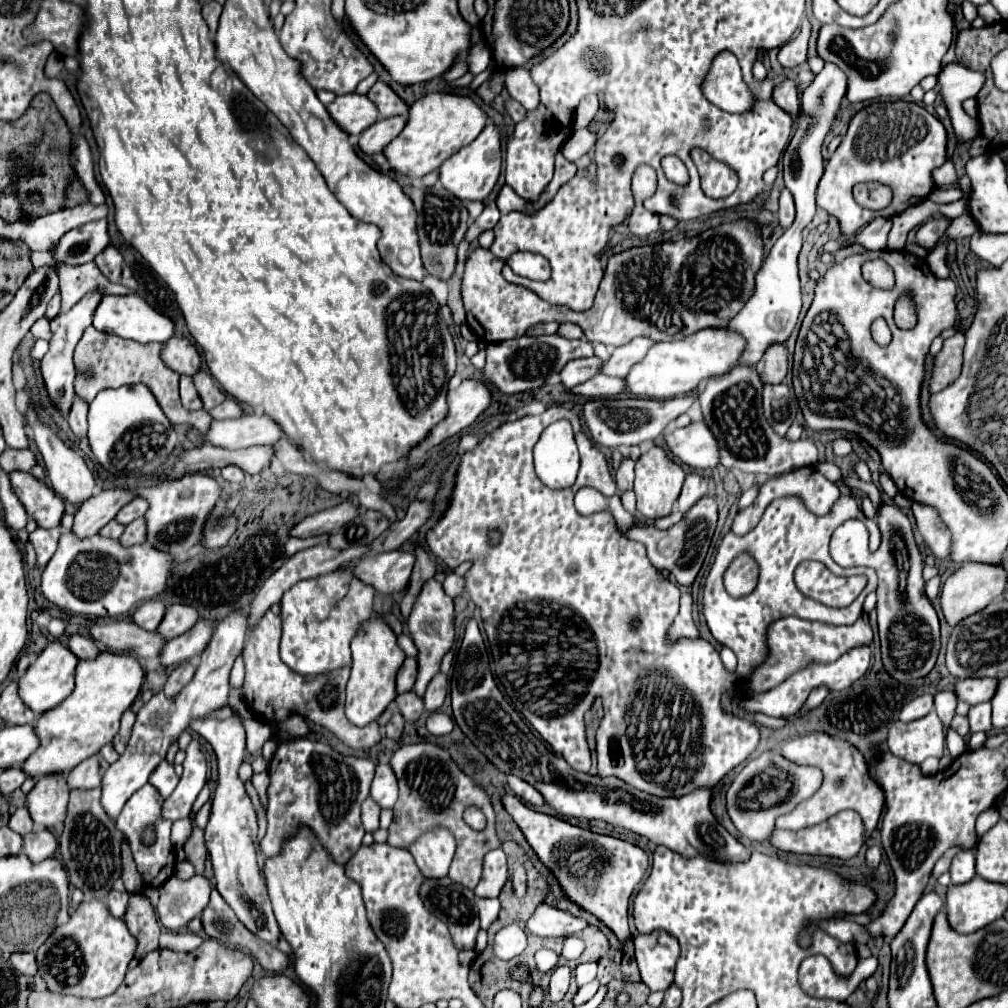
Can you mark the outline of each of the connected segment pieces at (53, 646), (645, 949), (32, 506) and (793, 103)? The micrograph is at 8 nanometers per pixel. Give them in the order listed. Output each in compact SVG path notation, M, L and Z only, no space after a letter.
M59 641L49 643L43 653L29 665L27 673L19 679L19 697L25 705L29 705L35 713L43 713L47 709L57 707L67 695L71 695L75 685L75 667L79 659Z
M655 931L635 937L635 959L643 983L651 991L665 991L673 983L679 943L667 931Z
M11 471L9 479L15 495L27 509L27 515L37 523L37 527L51 529L61 525L65 501L55 495L55 491L47 483L37 481L31 473L23 471Z
M783 79L775 85L771 93L771 101L787 111L791 117L799 115L799 93L797 93L797 81L795 79Z

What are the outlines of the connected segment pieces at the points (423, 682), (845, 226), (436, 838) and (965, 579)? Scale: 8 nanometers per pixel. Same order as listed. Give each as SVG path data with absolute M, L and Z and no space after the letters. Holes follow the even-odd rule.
M429 579L423 583L423 589L419 591L419 597L415 599L415 605L411 609L411 615L407 619L407 627L411 633L411 639L417 645L417 661L419 661L419 675L413 691L417 695L425 693L427 683L433 679L433 675L439 673L439 665L443 655L451 649L453 639L455 639L455 609L453 609L453 599L443 591L441 583L435 579Z
M879 101L861 109L849 125L837 151L825 165L817 189L817 205L839 219L845 239L853 237L863 225L877 217L893 217L929 197L935 189L933 169L947 161L947 131L943 123L917 103ZM861 181L879 181L893 189L889 211L869 211L855 203L851 189Z
M437 825L429 829L427 835L419 835L407 851L413 855L417 867L425 877L445 877L455 849L455 835L447 827Z
M963 563L959 565L943 583L941 589L941 611L949 627L955 627L963 617L969 617L981 609L985 609L993 599L1003 595L1007 589L1007 571L1003 565L987 565L987 563Z

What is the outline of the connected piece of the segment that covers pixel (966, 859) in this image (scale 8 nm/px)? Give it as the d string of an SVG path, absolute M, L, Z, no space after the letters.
M959 851L953 857L949 873L951 873L951 879L955 885L971 881L975 877L975 853L973 851Z

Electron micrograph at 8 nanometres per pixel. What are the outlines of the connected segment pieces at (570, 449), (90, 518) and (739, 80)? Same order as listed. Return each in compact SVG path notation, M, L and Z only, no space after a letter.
M561 419L549 425L535 445L535 469L551 489L573 485L580 467L571 423Z
M127 489L101 491L99 495L87 499L81 505L81 509L75 515L73 531L79 537L95 535L103 525L107 525L115 517L115 513L119 513L123 505L127 505L133 499L135 499L135 489L131 489L131 493L127 493Z
M721 53L703 83L703 91L709 101L729 113L747 113L755 107L755 95L747 87L741 75L741 67L735 55Z

